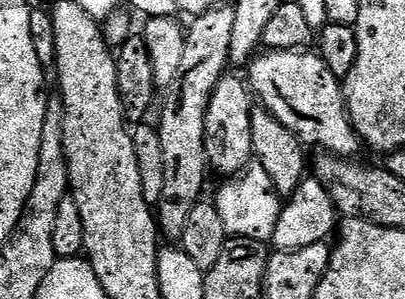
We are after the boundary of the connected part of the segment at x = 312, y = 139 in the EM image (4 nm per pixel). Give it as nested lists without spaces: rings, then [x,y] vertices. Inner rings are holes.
[[[298,50],[261,53],[247,67],[246,81],[255,101],[298,135],[305,147],[320,146],[316,148],[342,158],[359,155],[356,153],[362,150],[362,143],[344,107],[341,79],[326,68],[319,53]]]

